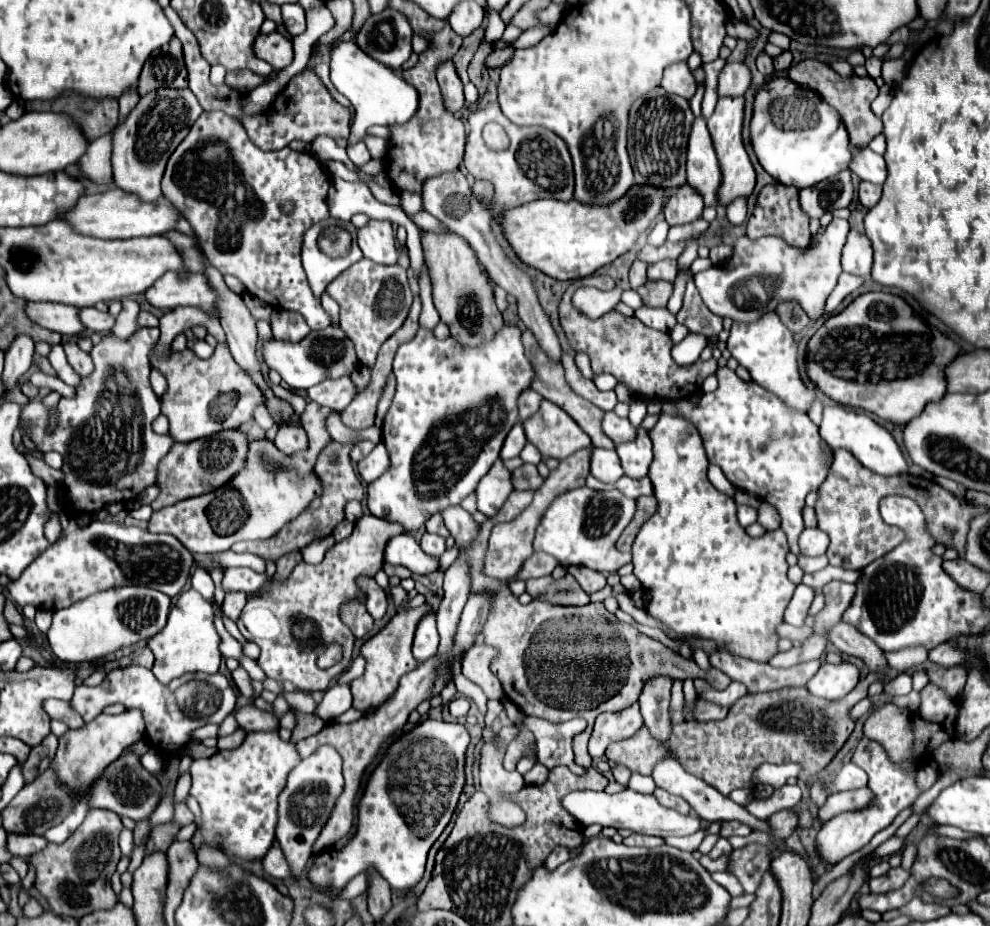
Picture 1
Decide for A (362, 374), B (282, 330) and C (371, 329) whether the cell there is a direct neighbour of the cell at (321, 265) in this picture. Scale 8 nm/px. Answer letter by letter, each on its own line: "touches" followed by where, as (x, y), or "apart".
A: apart
B: apart
C: touches (342, 272)

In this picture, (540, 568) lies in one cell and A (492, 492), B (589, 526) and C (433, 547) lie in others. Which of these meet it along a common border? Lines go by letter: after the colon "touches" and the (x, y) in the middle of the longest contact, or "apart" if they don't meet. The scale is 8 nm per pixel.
A: apart
B: touches (549, 554)
C: apart

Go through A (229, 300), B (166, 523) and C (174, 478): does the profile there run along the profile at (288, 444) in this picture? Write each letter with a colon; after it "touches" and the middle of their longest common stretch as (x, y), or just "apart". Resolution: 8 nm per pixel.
A: touches (291, 422)
B: touches (295, 451)
C: apart

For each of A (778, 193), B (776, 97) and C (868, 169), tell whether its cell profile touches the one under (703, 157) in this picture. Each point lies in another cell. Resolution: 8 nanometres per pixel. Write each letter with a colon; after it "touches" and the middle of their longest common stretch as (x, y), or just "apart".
A: apart
B: apart
C: apart

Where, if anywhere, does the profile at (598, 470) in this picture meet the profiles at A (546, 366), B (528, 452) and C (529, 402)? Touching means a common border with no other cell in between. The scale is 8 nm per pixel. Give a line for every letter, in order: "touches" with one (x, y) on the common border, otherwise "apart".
A: touches (603, 447)
B: apart
C: apart

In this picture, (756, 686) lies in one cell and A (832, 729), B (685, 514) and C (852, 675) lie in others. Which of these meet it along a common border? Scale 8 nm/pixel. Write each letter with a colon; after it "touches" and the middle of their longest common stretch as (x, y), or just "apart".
A: touches (776, 689)
B: touches (741, 656)
C: touches (814, 674)

